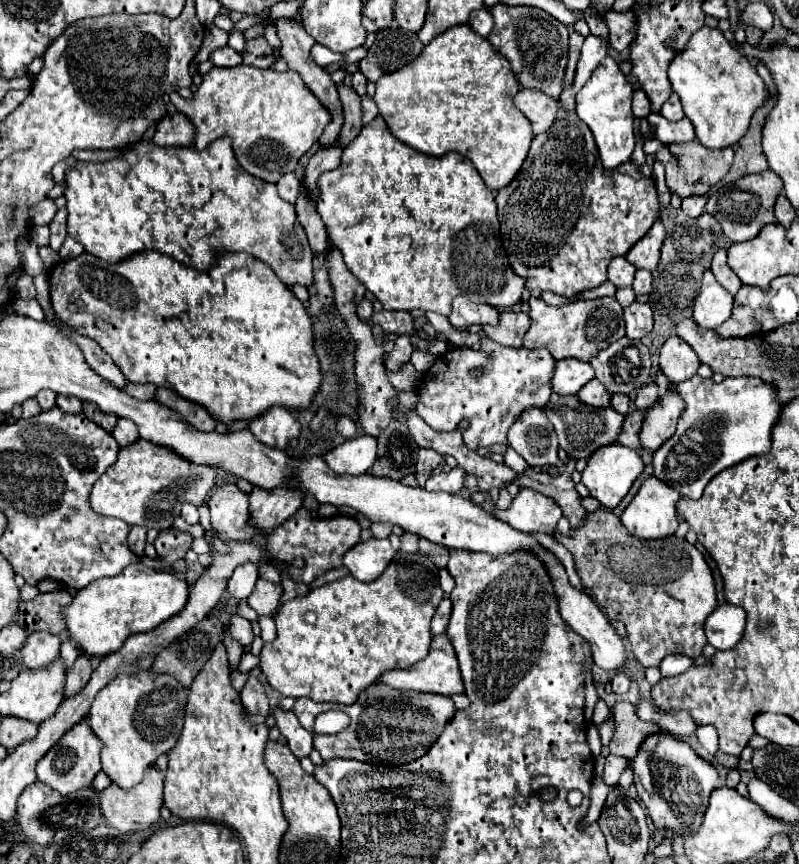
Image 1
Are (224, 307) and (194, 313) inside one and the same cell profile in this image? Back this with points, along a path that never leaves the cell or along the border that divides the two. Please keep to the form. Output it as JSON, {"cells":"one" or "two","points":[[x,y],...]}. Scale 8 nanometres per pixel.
{"cells":"one","points":[[214,309],[207,321]]}

